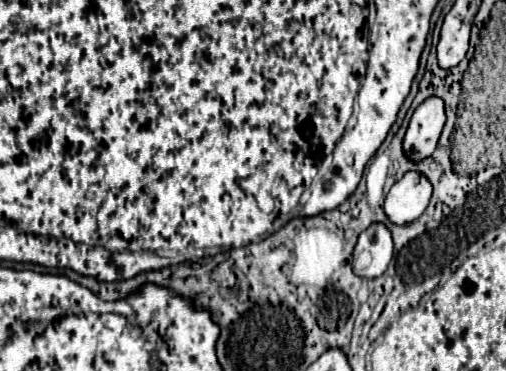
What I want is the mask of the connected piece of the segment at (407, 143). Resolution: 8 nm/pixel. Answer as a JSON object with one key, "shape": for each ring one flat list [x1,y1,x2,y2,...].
{"shape":[[429,97,429,101,423,101,407,127,407,133,403,137,403,153,413,159,415,163,427,159,433,155,439,135,445,125,445,107,439,97]]}

